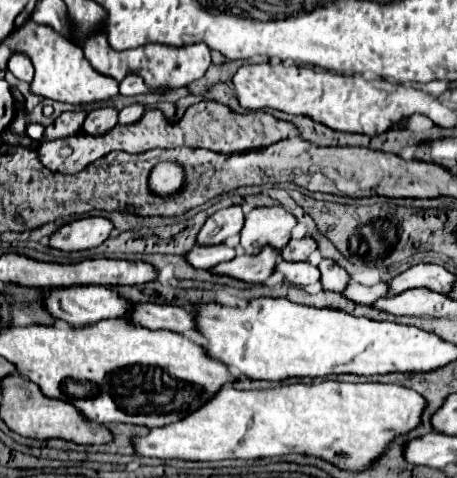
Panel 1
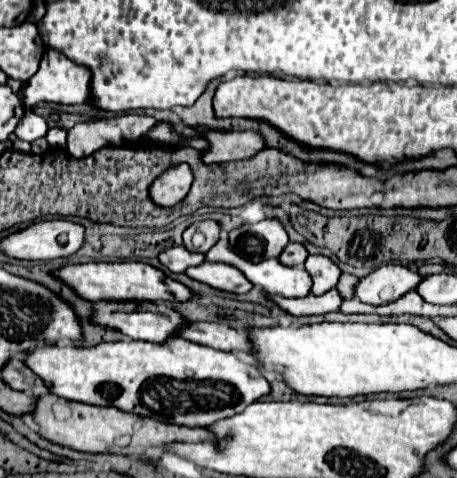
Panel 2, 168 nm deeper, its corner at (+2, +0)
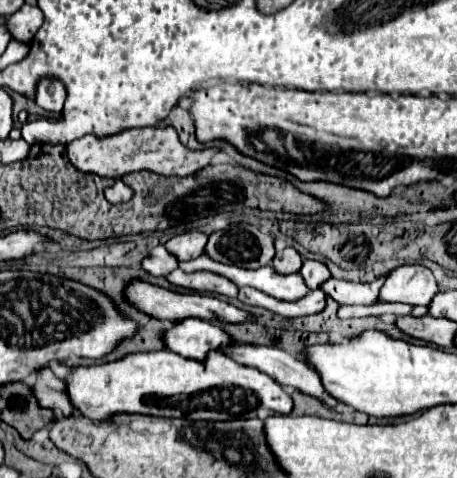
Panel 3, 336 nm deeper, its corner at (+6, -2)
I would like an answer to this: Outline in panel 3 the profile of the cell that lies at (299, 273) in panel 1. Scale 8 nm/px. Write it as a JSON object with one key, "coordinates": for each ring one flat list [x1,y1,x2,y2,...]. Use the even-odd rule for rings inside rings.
{"coordinates":[[200,255,192,261,182,261,178,267,186,273,210,271,210,273,222,275,228,281,236,283,236,287,254,287,254,289,258,289,270,297,282,299,282,301,298,301,300,297,304,297,310,291,300,273,280,275,272,267,260,267,256,271,248,271,248,269,236,267,236,265,216,263,216,261,208,259,206,255]]}

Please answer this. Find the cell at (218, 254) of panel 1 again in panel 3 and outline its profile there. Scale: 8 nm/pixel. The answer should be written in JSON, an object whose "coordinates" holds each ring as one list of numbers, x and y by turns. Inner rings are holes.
{"coordinates":[[154,247,144,259,142,259,142,269,148,271,154,277,166,277,170,271,174,271,178,267,176,257,168,255,166,247]]}

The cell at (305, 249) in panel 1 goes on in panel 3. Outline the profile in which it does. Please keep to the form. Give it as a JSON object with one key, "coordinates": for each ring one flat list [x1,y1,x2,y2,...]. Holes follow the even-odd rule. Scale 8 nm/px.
{"coordinates":[[286,247,284,251,276,253,274,261,272,261,272,267,282,273,282,275,288,275,288,273,298,273,300,271,300,265,302,265,302,257,298,255,296,249,292,247]]}

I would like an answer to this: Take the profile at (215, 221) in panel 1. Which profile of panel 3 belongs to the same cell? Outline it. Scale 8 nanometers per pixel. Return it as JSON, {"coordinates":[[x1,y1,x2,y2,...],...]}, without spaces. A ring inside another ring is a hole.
{"coordinates":[[188,231,172,237,164,247,168,249,170,255,176,255,178,261,190,261,190,259,196,259,200,253,204,253,206,241,208,237,204,233]]}

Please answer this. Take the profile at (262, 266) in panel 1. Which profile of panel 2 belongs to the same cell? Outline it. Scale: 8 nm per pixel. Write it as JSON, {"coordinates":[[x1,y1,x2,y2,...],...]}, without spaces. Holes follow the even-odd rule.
{"coordinates":[[202,263,198,267,190,267,186,271,188,277,202,281,214,289,230,291,230,293,248,293,254,285,236,269,234,265,222,265,222,263]]}

